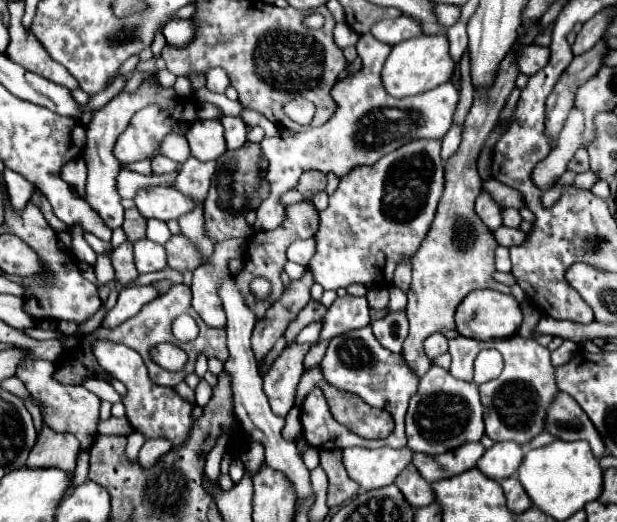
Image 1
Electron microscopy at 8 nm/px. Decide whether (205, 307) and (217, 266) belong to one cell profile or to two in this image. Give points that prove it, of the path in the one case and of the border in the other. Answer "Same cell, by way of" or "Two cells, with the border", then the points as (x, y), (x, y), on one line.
Same cell, by way of (204, 295)

